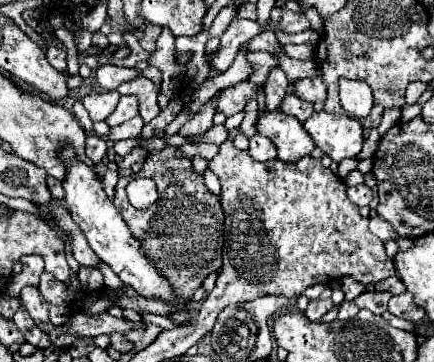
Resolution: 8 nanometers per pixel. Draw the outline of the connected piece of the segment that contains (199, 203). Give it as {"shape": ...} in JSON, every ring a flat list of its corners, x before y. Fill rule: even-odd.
{"shape":[[167,146,161,152,151,152,145,160,145,166,141,172,131,174,127,178,119,178,113,198,115,208,127,222,131,234,139,240,141,250,151,260,151,264,169,278,169,284,175,294,175,304,165,302,161,298,147,298,135,292,131,286,123,284,121,290,115,290,117,300,107,300,107,292,103,288,87,292,81,300,73,302,73,308,77,312,87,316,97,316,107,312,109,306,121,306,121,308,139,308,139,312,151,312,169,318,171,312,177,308,187,306,187,302,193,298,193,292,201,288,201,282,215,270,221,268,221,248,223,248,223,210,219,204,219,198,207,190,203,184,203,176,191,172,191,160,181,158,175,154,175,146],[145,176,151,178,157,184,159,198,157,202,147,210,137,210,129,204,125,186,129,180]]}

